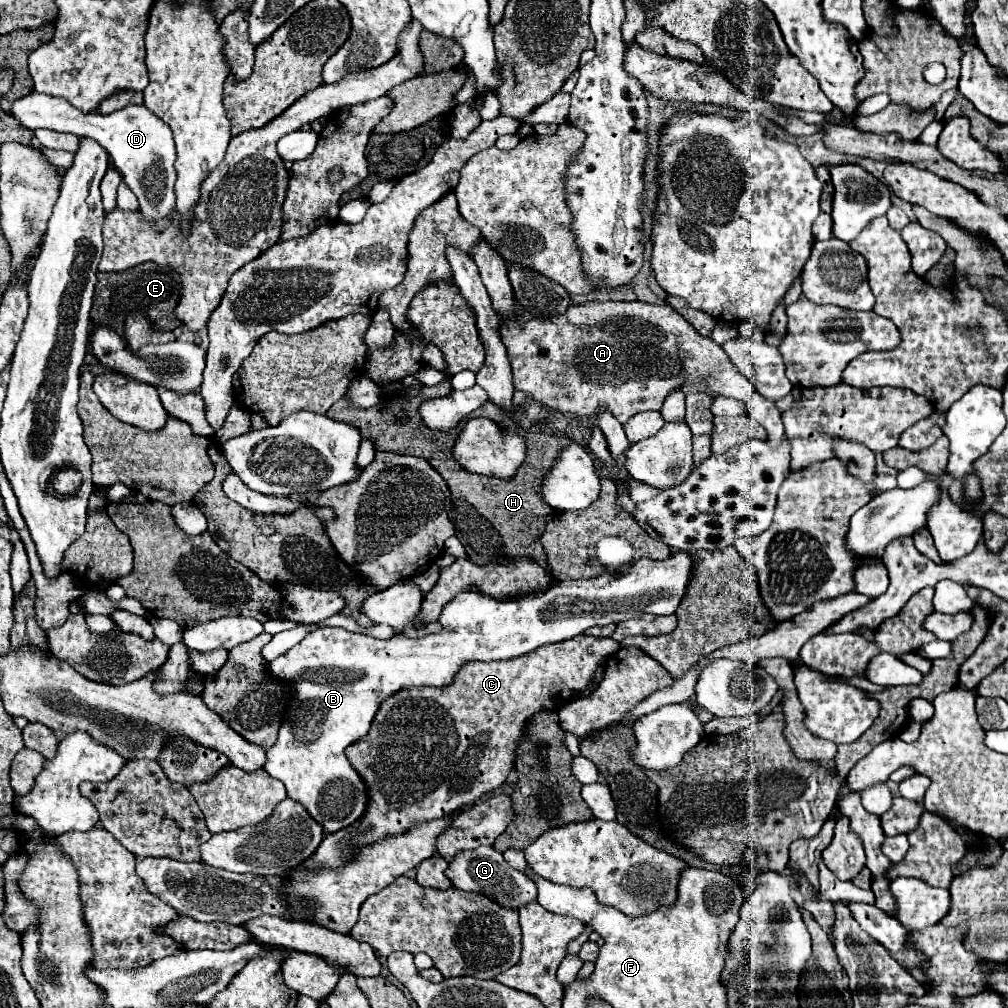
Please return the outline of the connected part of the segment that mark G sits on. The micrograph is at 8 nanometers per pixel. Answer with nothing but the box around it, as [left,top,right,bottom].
[447,847,537,911]

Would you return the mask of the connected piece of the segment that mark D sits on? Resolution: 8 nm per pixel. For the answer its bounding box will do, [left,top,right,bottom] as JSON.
[9,91,177,233]

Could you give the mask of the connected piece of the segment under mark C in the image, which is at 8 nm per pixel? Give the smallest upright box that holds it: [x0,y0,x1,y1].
[301,635,619,871]

